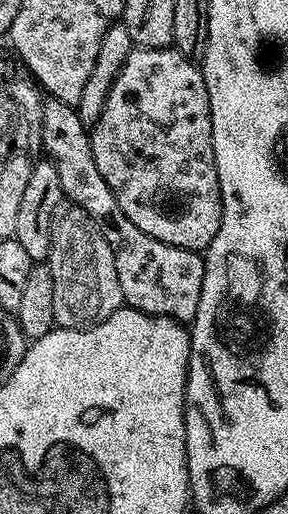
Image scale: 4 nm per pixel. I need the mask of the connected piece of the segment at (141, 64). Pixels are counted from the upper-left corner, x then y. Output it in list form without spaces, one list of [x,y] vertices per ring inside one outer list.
[[[173,47],[168,49],[133,48],[116,79],[112,83],[112,91],[108,91],[108,103],[104,103],[104,111],[100,111],[100,119],[89,130],[92,155],[96,159],[96,167],[100,167],[100,175],[104,175],[104,183],[112,187],[112,195],[116,195],[116,203],[120,203],[120,211],[144,231],[152,239],[160,239],[160,243],[168,243],[172,247],[204,251],[216,239],[216,231],[220,231],[222,218],[222,196],[220,183],[216,175],[216,163],[212,151],[212,119],[210,118],[210,100],[204,83],[201,68],[191,58]]]

